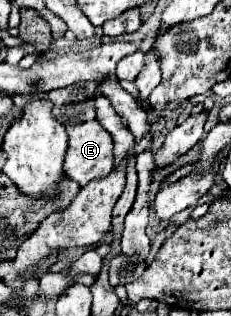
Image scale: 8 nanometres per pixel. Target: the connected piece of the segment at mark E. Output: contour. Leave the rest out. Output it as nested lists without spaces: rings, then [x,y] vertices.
[[[96,119],[82,125],[66,127],[70,137],[70,149],[66,153],[66,175],[80,187],[94,179],[110,175],[114,167],[114,143],[112,137]]]

